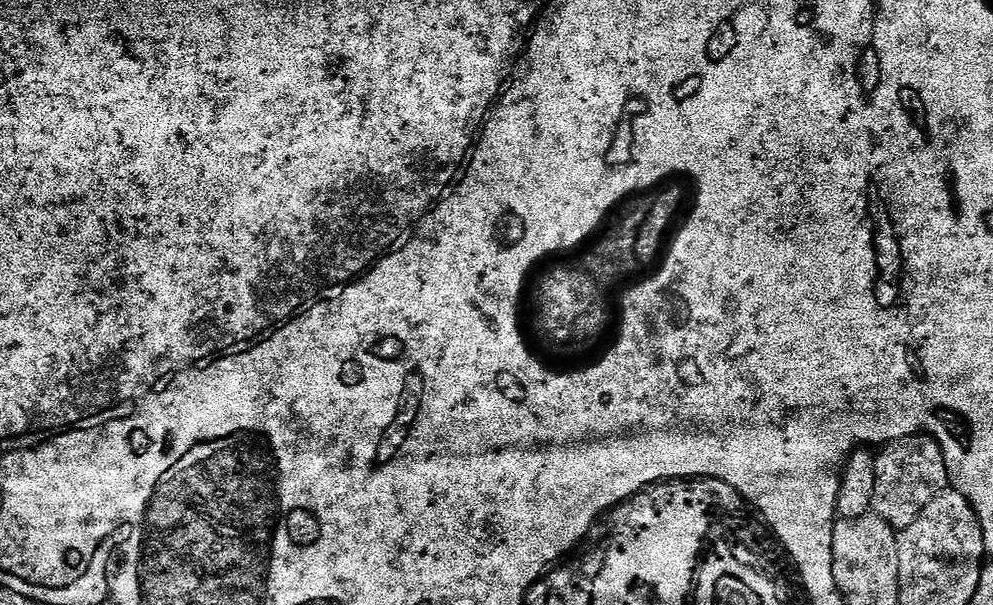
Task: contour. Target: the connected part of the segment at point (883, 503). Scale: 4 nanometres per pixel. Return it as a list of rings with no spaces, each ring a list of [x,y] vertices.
[[[903,436],[875,453],[872,512],[897,530],[910,526],[939,492],[949,487],[942,446],[932,436]]]

